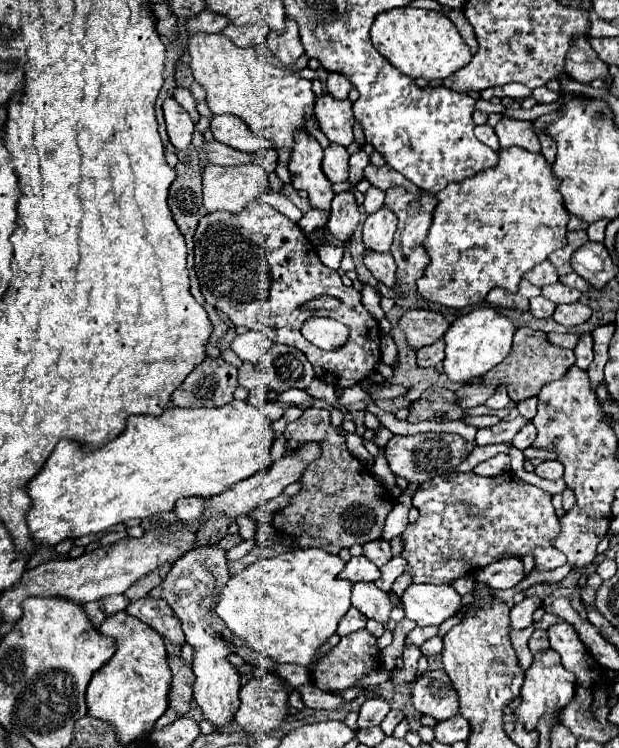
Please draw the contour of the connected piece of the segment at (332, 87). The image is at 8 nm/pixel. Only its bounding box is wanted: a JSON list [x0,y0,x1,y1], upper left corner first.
[326,71,352,99]

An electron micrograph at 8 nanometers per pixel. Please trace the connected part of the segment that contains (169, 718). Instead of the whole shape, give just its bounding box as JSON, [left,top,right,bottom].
[156,655,194,729]

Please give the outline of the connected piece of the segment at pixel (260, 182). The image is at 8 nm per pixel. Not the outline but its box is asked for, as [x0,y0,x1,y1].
[202,163,268,213]

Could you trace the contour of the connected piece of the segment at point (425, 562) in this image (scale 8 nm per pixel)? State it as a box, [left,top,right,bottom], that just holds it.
[400,471,566,585]

